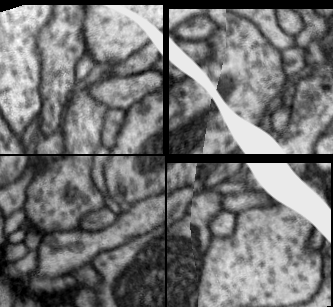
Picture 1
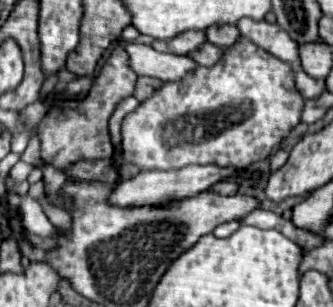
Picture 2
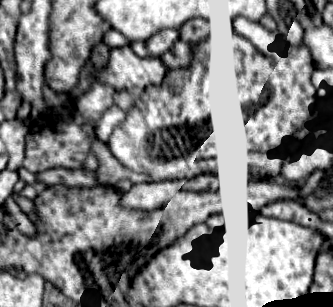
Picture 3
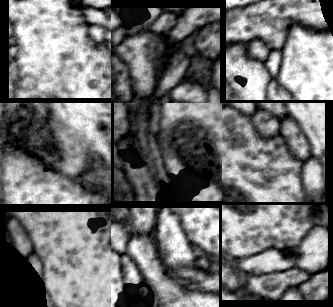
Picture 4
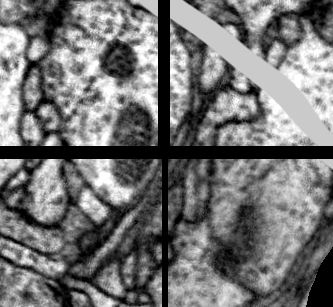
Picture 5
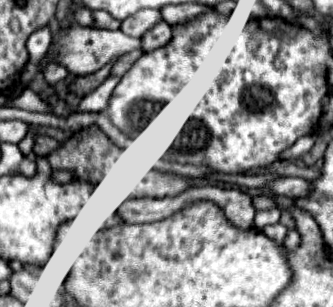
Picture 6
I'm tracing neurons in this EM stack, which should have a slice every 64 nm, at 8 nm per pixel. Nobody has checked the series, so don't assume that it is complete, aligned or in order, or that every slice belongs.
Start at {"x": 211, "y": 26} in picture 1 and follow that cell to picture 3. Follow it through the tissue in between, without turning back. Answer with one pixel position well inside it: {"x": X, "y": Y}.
{"x": 194, "y": 31}

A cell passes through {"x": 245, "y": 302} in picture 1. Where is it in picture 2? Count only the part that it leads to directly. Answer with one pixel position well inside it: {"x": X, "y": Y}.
{"x": 250, "y": 281}

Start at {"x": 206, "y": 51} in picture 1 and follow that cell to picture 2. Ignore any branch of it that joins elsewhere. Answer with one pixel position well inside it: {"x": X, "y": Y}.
{"x": 208, "y": 56}

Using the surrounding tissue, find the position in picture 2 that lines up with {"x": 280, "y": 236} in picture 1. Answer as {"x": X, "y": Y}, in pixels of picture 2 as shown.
{"x": 261, "y": 261}

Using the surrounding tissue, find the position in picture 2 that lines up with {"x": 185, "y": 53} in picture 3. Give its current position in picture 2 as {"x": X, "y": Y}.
{"x": 203, "y": 50}

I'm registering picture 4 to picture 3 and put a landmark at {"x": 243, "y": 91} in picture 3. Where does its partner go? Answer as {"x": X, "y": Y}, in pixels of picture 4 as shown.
{"x": 251, "y": 189}

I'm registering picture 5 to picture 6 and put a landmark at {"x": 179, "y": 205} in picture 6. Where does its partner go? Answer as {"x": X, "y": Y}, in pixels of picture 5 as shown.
{"x": 198, "y": 178}

